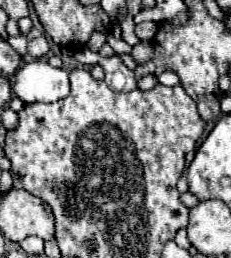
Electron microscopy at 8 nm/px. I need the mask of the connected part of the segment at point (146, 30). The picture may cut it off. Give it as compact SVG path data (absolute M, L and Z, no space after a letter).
M145 21L135 27L135 33L141 41L151 41L155 37L155 31L157 31L157 23L153 23L153 21Z

